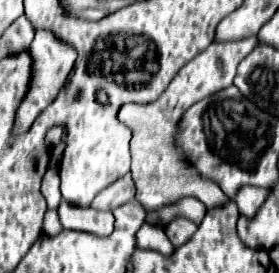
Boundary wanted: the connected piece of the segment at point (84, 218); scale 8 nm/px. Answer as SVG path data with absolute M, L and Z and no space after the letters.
M62 200L58 206L58 218L60 218L60 224L64 230L88 232L88 234L94 234L100 238L110 236L114 230L112 212L100 212L100 210L72 206L66 200Z

